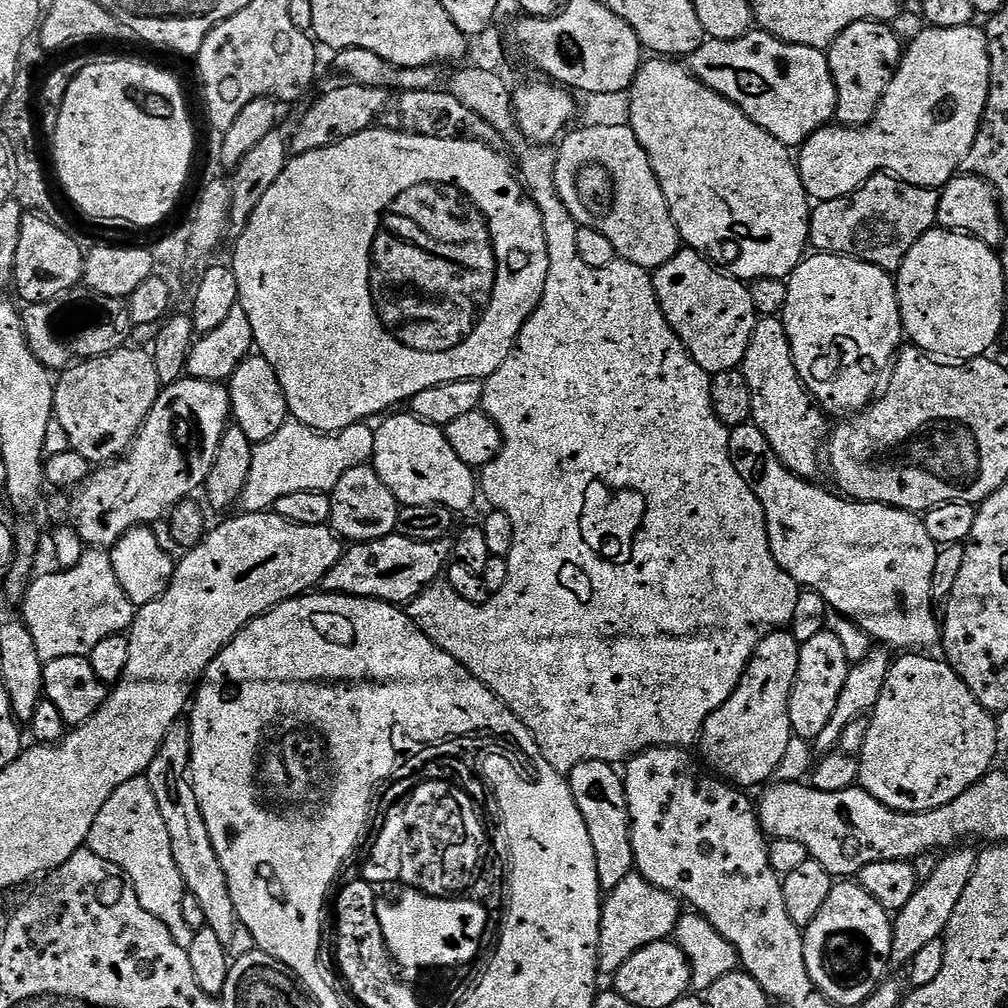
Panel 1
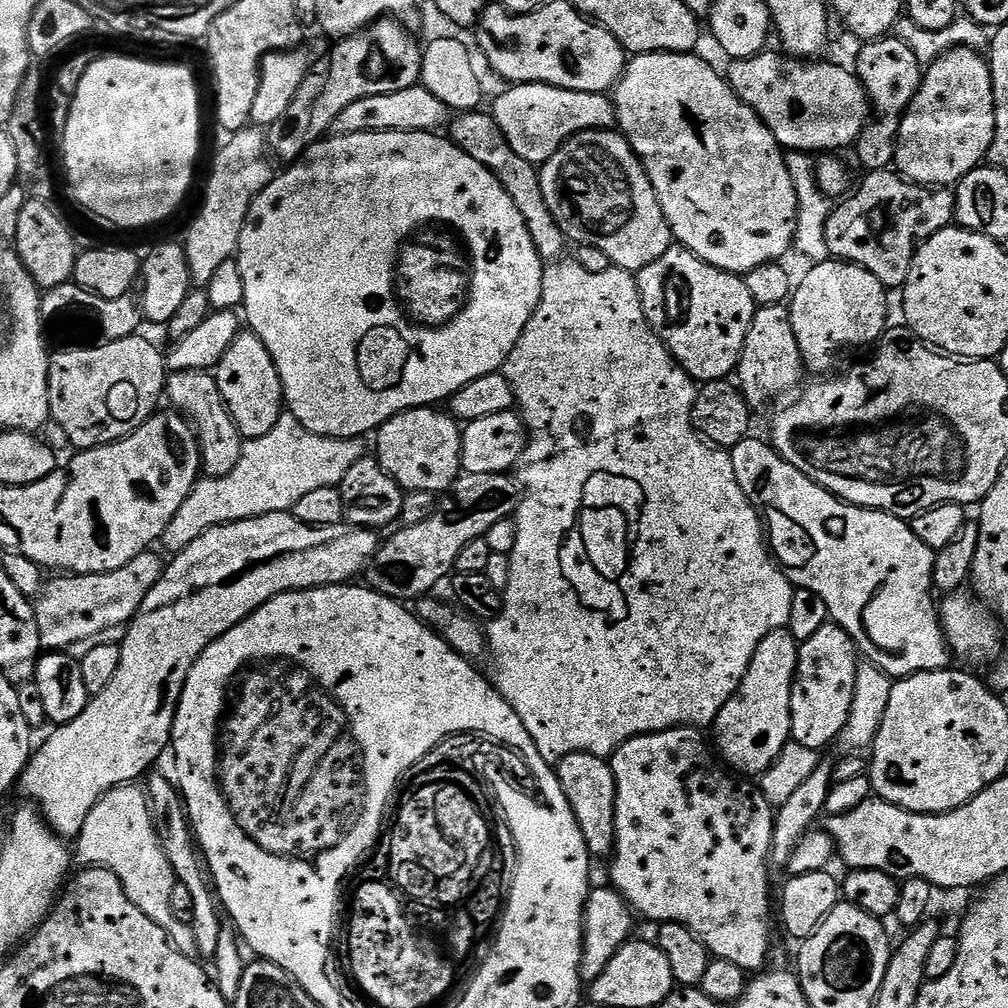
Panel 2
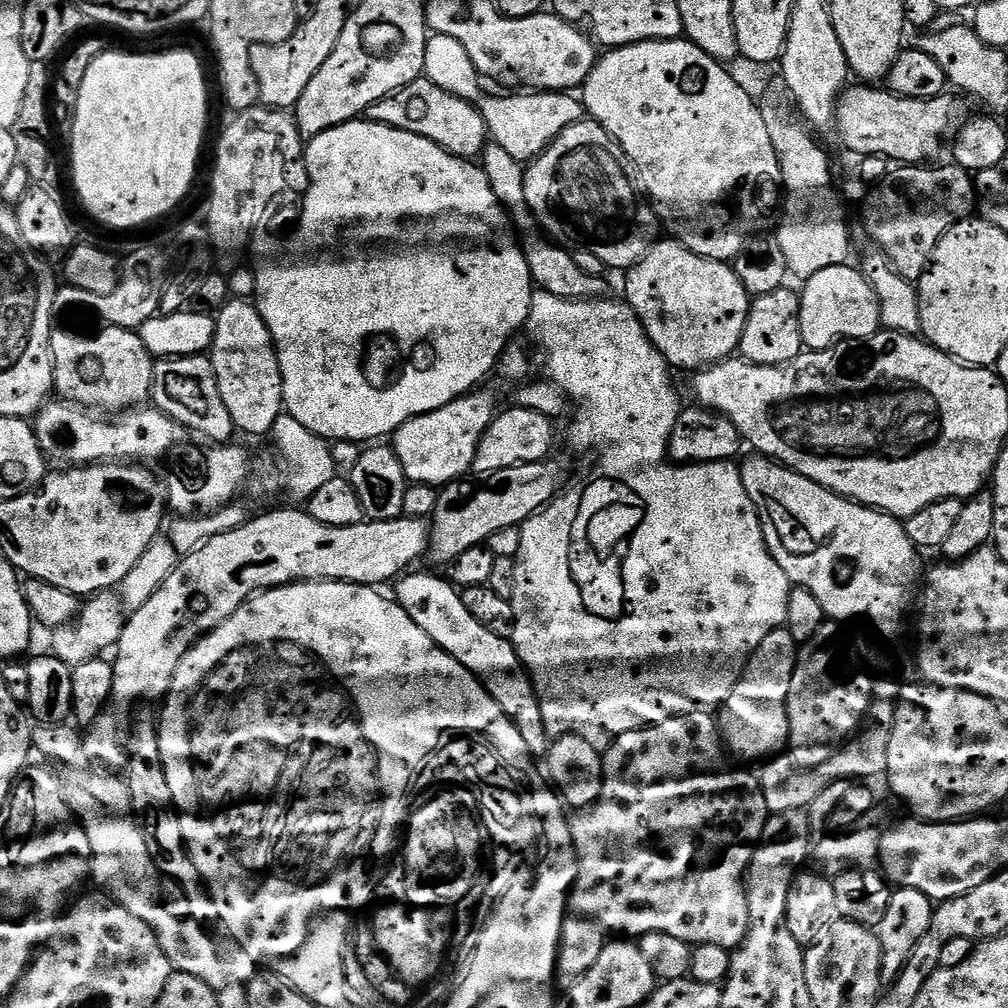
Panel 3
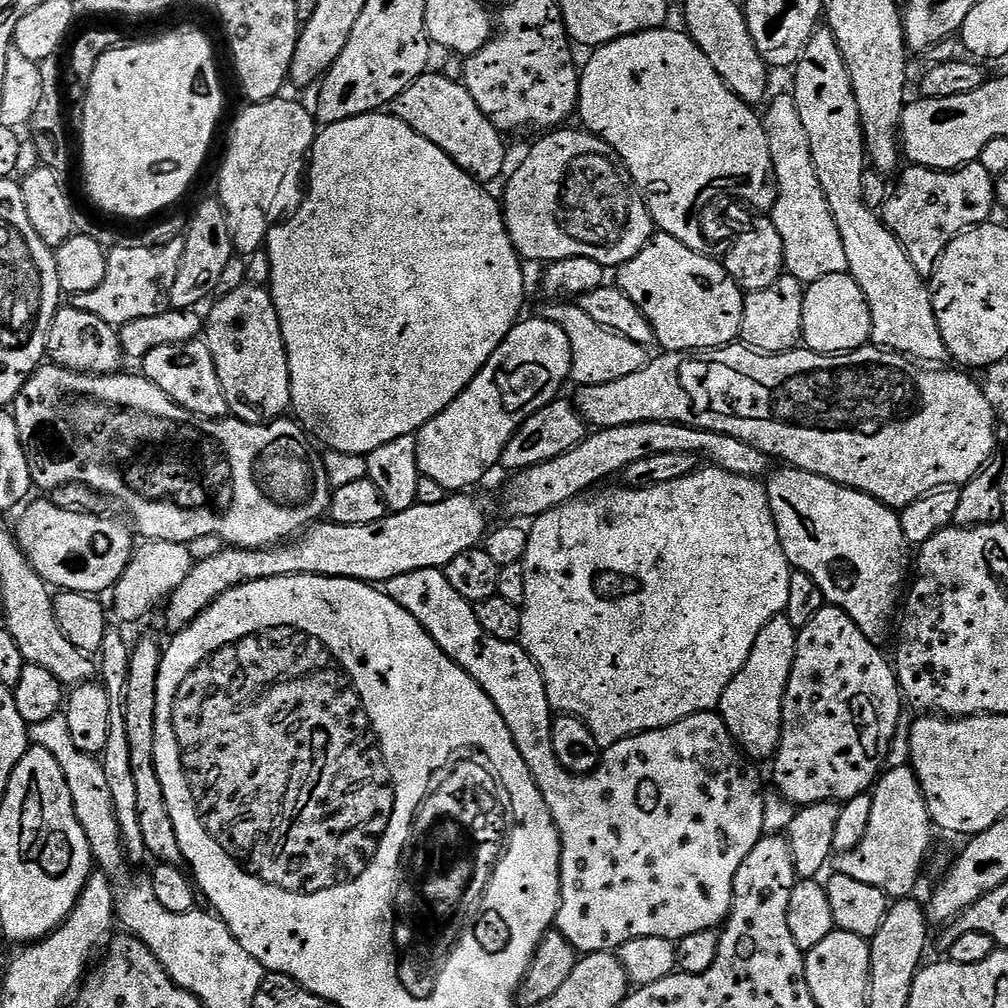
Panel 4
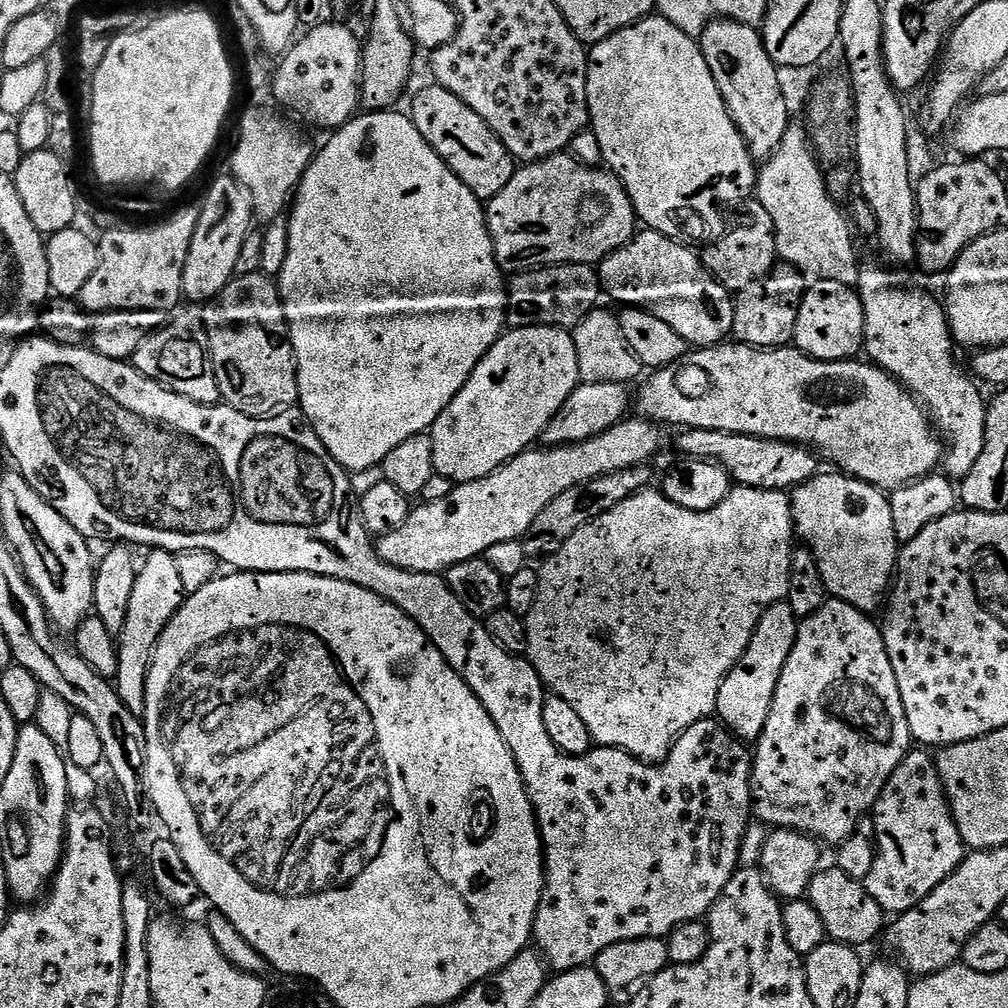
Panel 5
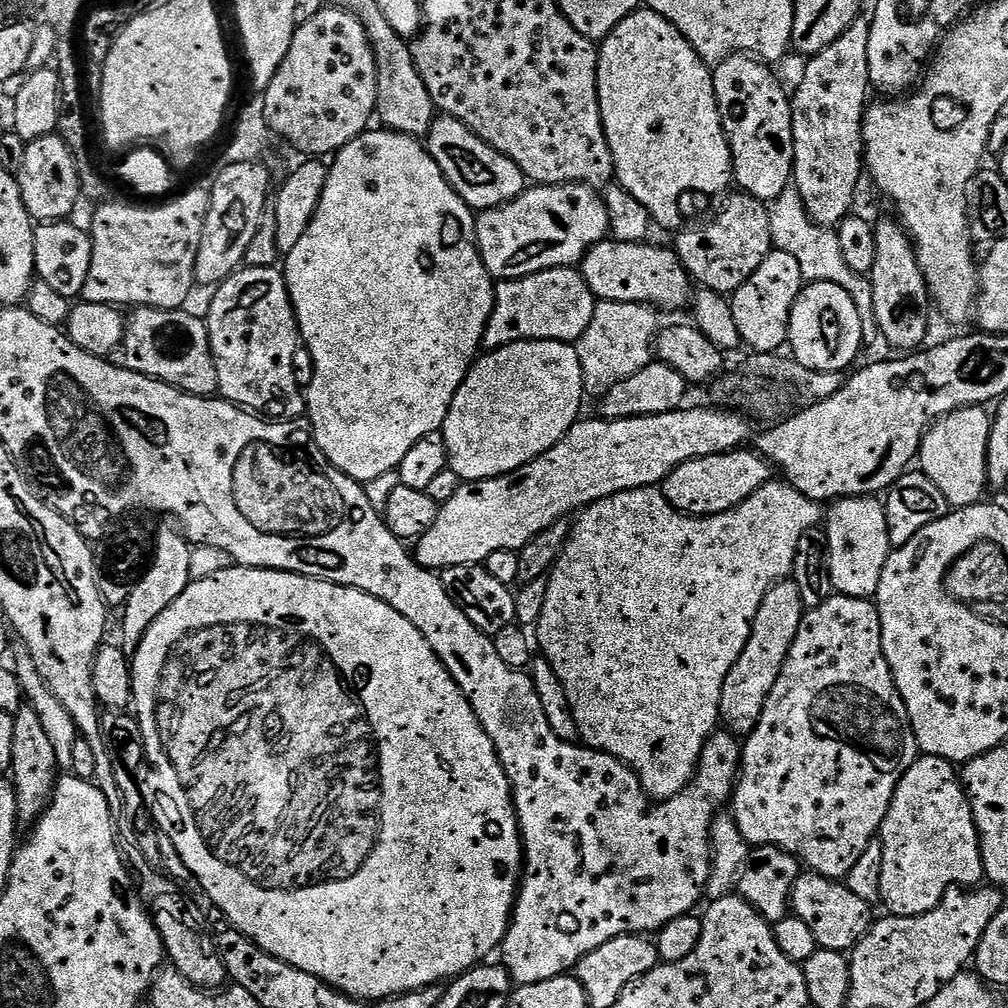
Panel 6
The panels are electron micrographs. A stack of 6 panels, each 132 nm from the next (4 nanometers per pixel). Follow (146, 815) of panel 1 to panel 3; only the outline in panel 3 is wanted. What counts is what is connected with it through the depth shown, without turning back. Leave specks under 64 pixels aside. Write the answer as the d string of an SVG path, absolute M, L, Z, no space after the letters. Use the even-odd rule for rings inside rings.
M108 770L96 771L100 772L80 772L66 784L68 805L80 827L84 829L86 838L89 839L90 850L92 851L91 879L96 879L101 884L97 885L113 900L117 900L119 904L126 906L126 910L130 910L130 914L134 914L134 918L142 918L142 922L146 922L146 926L150 926L154 930L166 958L170 958L170 962L176 967L177 972L194 974L194 978L206 982L206 986L217 990L231 984L247 985L248 981L253 980L257 974L257 960L250 958L250 954L246 950L242 950L240 945L231 939L215 940L208 933L211 931L205 925L199 924L197 920L191 918L187 920L173 918L166 911L166 906L162 906L156 863L150 858L150 850L146 850L146 838L142 834L140 825L136 823L132 811L128 781L121 777L119 780L116 777L119 775Z

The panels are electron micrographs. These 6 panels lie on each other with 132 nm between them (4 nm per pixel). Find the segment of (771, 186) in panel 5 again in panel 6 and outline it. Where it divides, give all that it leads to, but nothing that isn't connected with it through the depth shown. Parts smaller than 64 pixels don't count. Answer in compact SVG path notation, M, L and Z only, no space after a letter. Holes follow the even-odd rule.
M785 190L780 197L771 201L772 242L781 252L794 254L798 258L798 266L802 266L805 281L834 282L842 286L854 298L862 318L862 330L865 341L872 342L880 336L878 318L874 318L874 294L872 281L868 276L860 276L846 264L842 256L842 246L838 246L838 238L831 227L816 223L804 208L804 199L795 190Z

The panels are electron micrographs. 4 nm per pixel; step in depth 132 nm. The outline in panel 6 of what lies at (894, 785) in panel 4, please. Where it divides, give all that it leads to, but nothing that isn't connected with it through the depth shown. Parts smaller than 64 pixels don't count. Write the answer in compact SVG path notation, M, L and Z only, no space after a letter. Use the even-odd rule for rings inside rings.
M917 755L916 761L902 774L898 786L894 790L894 798L890 802L890 810L886 810L886 818L882 822L878 839L882 846L882 894L880 895L883 907L888 907L887 911L894 916L921 916L930 910L934 910L942 902L942 898L950 888L957 886L976 886L985 879L984 859L980 853L980 835L974 822L972 807L968 801L968 794L964 791L961 773L957 765L951 764L948 760L943 760L937 756Z

